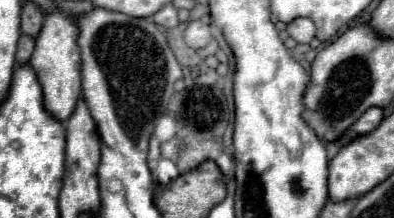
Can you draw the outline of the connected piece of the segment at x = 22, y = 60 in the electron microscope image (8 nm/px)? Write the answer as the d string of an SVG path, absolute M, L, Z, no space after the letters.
M21 35L19 47L17 47L17 65L27 65L27 61L33 55L33 49L35 49L35 39L27 37L27 35Z

